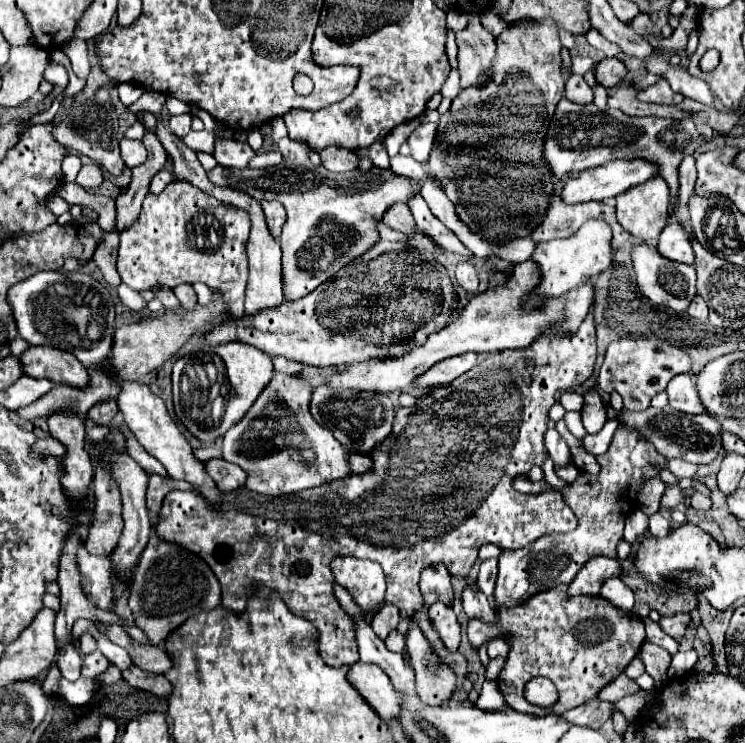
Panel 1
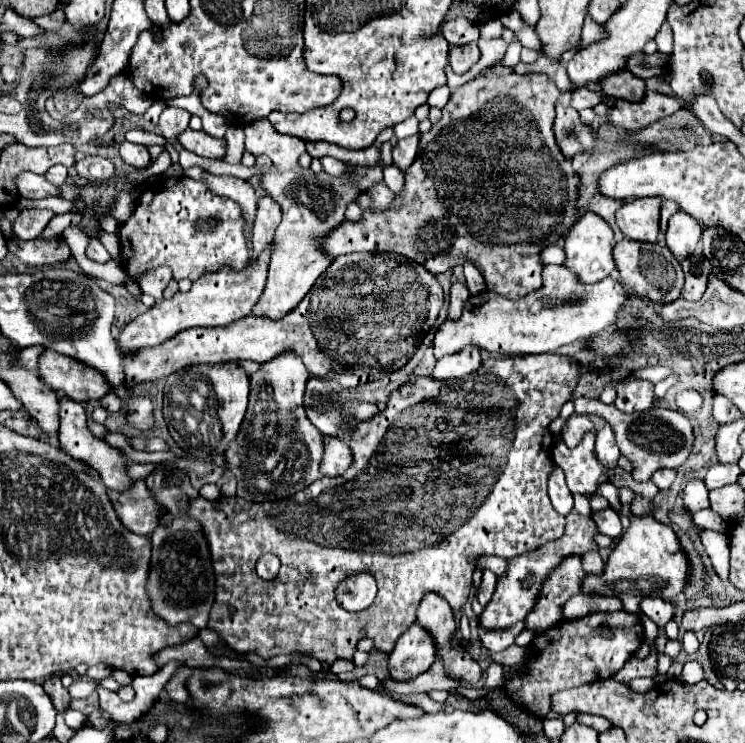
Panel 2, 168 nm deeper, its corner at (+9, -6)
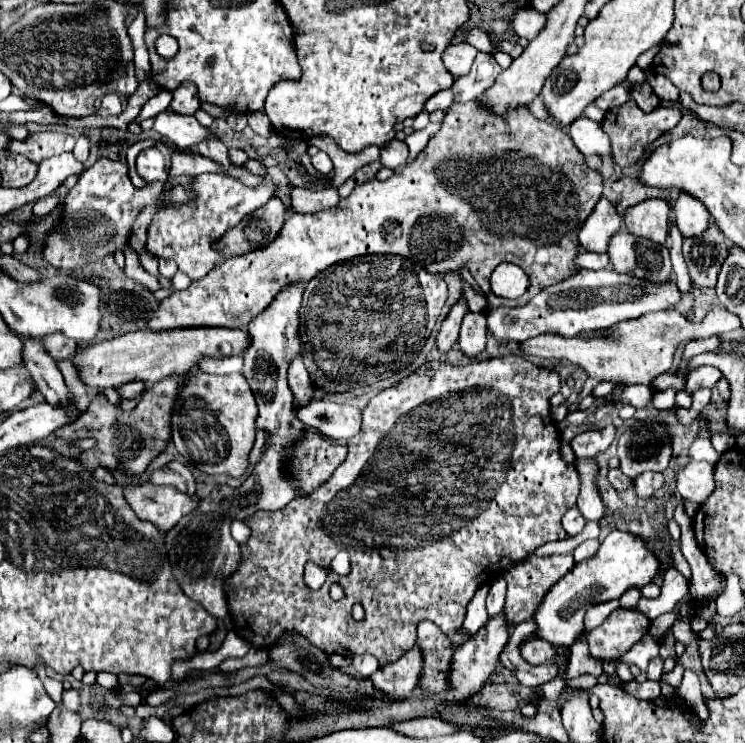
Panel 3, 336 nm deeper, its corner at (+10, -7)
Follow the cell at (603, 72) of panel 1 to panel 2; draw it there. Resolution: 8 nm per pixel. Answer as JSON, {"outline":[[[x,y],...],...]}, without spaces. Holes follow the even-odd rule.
{"outline":[[[621,70],[621,74],[611,74],[605,82],[599,82],[601,92],[613,98],[623,100],[641,100],[645,92],[645,84],[641,78],[633,76],[629,70]]]}

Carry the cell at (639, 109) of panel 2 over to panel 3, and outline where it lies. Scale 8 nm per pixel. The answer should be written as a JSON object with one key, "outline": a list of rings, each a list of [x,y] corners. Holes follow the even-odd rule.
{"outline":[[[632,99],[626,101],[624,105],[616,107],[616,109],[610,109],[602,121],[602,129],[610,135],[612,139],[612,157],[614,161],[620,165],[620,167],[628,167],[628,165],[634,165],[646,151],[646,147],[656,141],[660,135],[668,133],[670,129],[674,129],[678,125],[682,117],[682,111],[678,107],[658,107],[656,111],[652,113],[644,113]]]}

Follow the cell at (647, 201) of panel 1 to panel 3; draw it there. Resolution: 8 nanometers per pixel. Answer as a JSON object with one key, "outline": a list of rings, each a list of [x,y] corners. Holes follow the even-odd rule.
{"outline":[[[648,199],[636,207],[628,207],[624,223],[632,235],[664,245],[668,237],[668,213],[670,207],[664,199]]]}

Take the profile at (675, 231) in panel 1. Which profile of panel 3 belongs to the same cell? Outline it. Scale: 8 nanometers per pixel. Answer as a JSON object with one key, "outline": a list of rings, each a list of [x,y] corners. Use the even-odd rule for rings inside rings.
{"outline":[[[680,191],[680,197],[674,203],[674,217],[684,237],[700,235],[712,221],[704,203],[692,199],[692,195],[684,195],[684,191]]]}

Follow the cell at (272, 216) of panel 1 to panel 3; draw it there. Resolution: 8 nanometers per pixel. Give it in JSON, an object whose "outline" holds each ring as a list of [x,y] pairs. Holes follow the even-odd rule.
{"outline":[[[274,197],[274,199],[270,199],[262,209],[258,209],[258,219],[260,221],[264,221],[266,225],[268,225],[268,229],[270,229],[270,233],[272,233],[272,239],[278,235],[278,231],[282,229],[282,225],[284,225],[284,215],[286,215],[286,207],[284,207],[284,203],[278,199],[278,197]]]}

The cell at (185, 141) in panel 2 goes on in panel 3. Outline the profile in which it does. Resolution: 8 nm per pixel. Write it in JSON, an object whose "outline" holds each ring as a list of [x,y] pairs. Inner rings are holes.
{"outline":[[[172,109],[160,111],[154,117],[154,129],[178,147],[194,147],[200,139],[210,135],[194,115],[176,115]]]}

